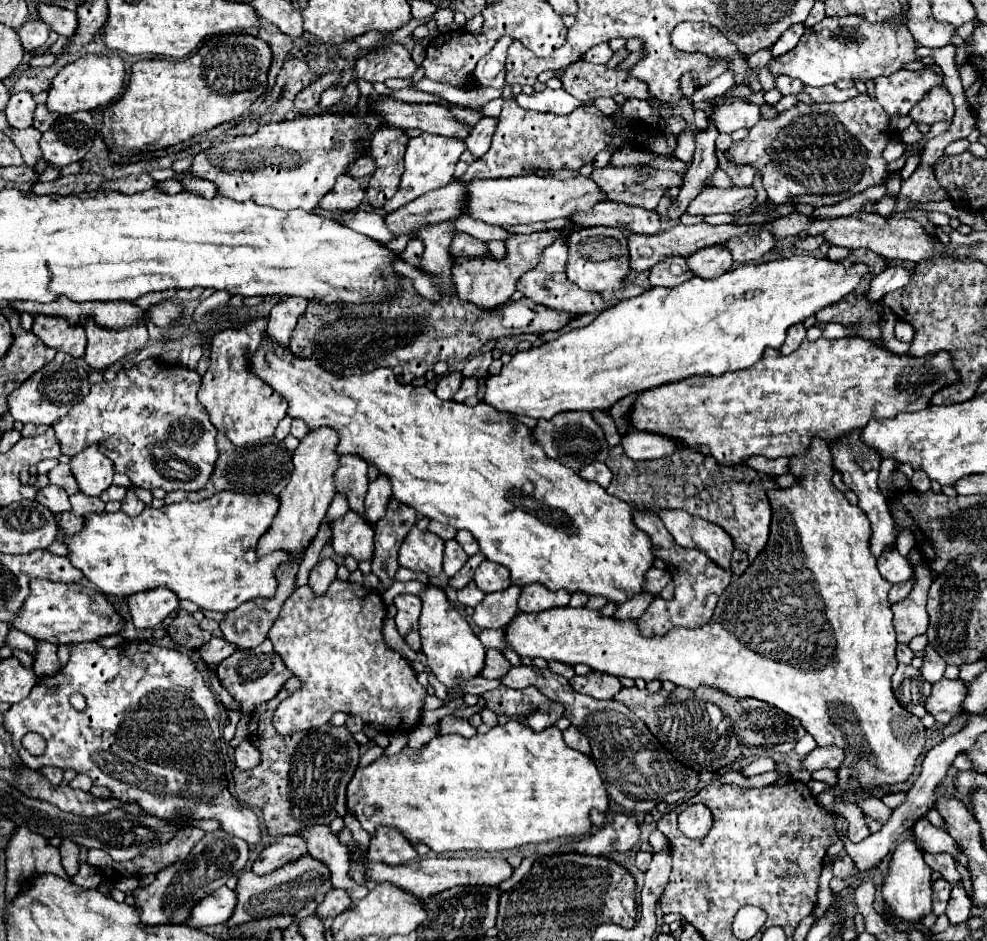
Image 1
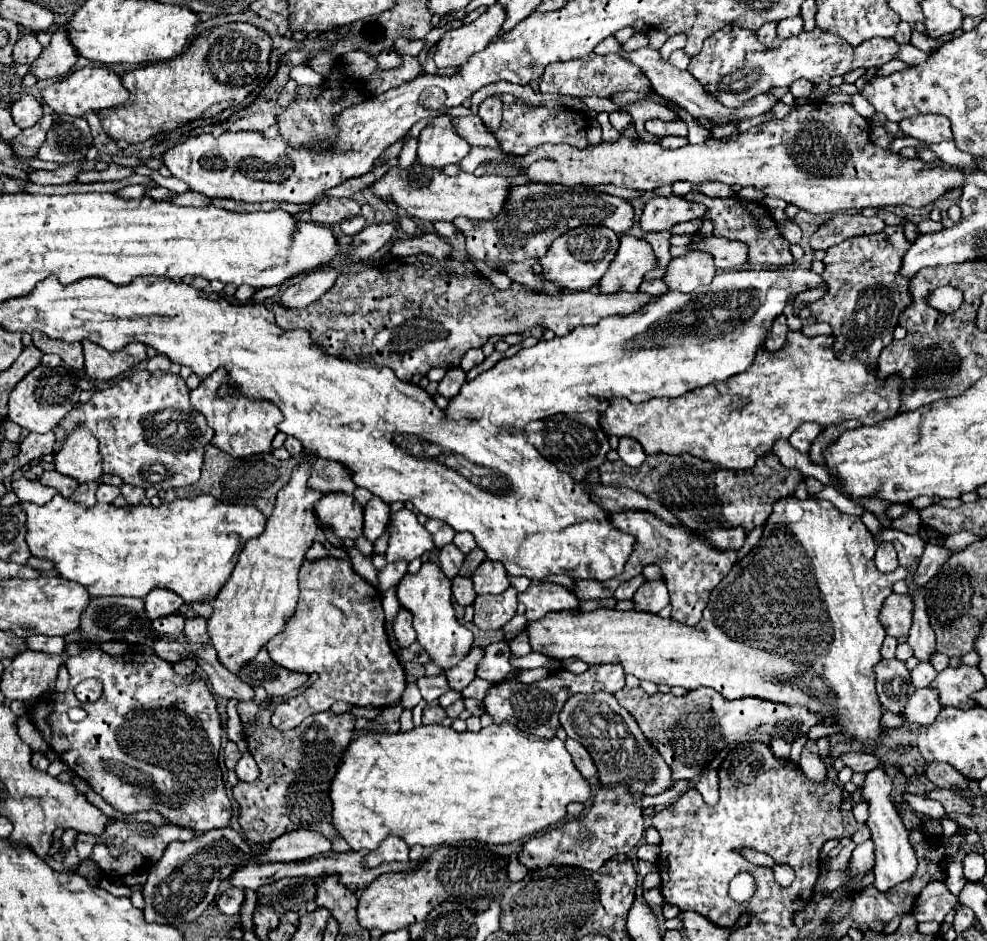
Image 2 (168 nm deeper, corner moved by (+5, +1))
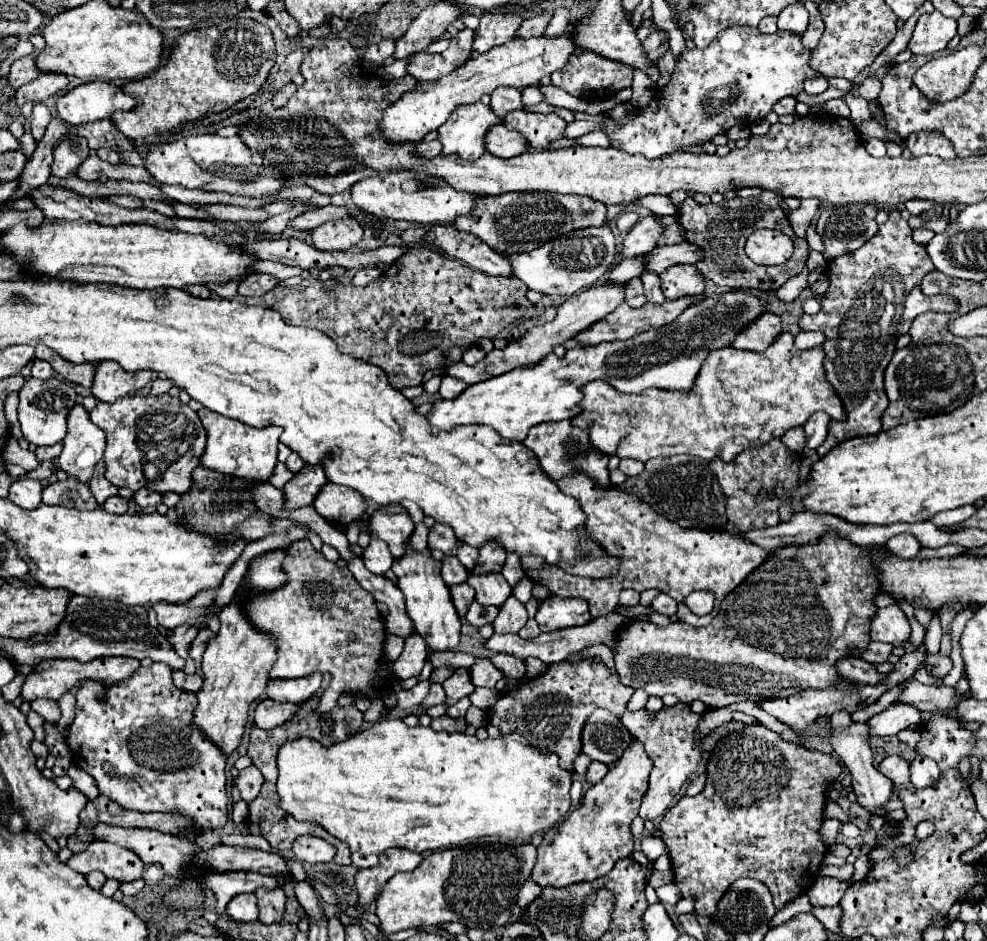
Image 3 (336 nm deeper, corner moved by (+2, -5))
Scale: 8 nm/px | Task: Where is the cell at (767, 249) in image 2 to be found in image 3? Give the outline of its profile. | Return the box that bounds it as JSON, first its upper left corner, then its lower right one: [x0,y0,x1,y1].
[678,192,810,290]

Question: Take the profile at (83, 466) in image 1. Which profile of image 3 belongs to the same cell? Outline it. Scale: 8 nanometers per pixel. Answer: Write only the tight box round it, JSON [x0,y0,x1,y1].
[58,406,106,482]

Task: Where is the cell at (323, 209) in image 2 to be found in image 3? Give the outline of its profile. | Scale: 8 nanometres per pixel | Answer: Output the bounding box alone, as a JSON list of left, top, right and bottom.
[312,218,364,252]

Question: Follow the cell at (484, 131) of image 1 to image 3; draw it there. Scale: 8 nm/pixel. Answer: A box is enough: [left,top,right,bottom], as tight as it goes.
[490,88,522,120]

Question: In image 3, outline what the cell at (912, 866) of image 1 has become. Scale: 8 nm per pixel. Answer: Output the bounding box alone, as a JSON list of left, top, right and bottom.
[832,724,894,816]

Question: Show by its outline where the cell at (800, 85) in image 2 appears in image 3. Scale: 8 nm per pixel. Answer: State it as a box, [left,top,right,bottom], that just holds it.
[804,76,828,96]

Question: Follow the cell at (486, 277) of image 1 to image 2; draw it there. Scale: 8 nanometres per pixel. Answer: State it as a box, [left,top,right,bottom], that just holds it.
[455,184,633,266]

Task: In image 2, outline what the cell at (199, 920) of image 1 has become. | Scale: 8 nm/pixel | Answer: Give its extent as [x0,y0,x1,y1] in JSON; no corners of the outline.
[217,888,245,916]

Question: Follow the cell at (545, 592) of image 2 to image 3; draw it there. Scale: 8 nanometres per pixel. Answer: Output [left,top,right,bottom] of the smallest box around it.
[536,596,592,632]

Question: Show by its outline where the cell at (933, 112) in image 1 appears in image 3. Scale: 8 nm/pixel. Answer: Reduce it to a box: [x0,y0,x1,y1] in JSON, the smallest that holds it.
[906,132,956,158]

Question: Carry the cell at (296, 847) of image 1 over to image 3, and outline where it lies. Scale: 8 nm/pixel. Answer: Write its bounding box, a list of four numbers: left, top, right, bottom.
[292,836,336,864]

